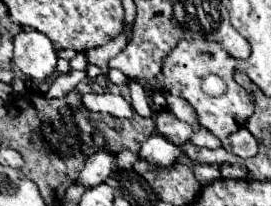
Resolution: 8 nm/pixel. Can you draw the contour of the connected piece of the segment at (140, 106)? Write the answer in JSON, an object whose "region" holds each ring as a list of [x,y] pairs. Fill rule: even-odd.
{"region":[[[128,79],[128,87],[130,87],[130,93],[132,93],[132,107],[138,115],[142,117],[152,117],[152,107],[148,103],[148,97],[144,93],[144,87],[136,81],[136,79]]]}

